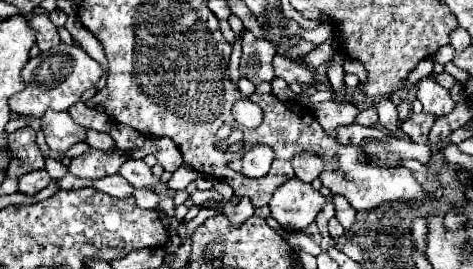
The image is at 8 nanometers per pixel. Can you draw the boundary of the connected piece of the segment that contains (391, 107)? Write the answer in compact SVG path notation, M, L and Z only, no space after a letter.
M381 98L375 106L379 114L379 124L385 126L389 132L395 132L399 126L399 116L397 116L397 106L389 98Z

